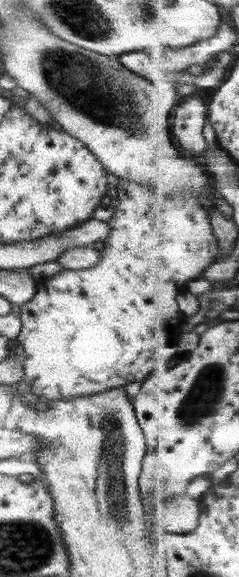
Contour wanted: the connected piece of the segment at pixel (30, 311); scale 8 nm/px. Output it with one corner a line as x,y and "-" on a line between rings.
120,179
117,187
114,215
107,221
112,231
103,240
100,261
90,268
73,271
63,268
42,279
37,283
34,297
18,307
22,327
16,341
24,347
24,374
32,394
42,399
69,401
114,387
122,388
126,383
128,387
124,389
134,389
152,369
158,369
158,363
148,363
152,349
166,349
174,339
192,341
188,337
189,329
182,329
188,315
179,306
179,297
187,291
190,281
202,278
204,271
223,255
210,215
200,207
196,197
190,195
186,199
178,195
170,199
166,191
158,195
148,185
126,179

